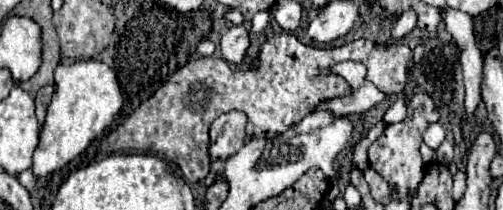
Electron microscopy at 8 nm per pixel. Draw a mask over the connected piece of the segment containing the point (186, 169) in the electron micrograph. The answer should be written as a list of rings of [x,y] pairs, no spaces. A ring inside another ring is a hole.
[[[279,33],[269,35],[259,46],[258,57],[257,67],[247,71],[231,69],[229,63],[219,57],[189,61],[101,141],[101,151],[105,155],[121,151],[163,155],[183,171],[187,181],[203,181],[209,173],[209,127],[219,115],[237,109],[247,115],[245,131],[249,137],[265,133],[279,135],[297,125],[297,121],[309,115],[323,99],[347,93],[349,87],[345,81],[327,73],[331,65],[345,59],[363,63],[367,67],[365,77],[389,97],[401,93],[407,85],[413,51],[407,45],[381,47],[365,39],[351,41],[337,49],[315,49],[303,45],[291,33]]]

